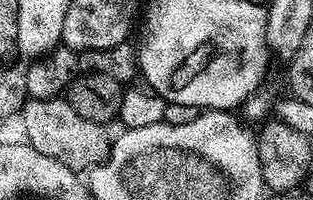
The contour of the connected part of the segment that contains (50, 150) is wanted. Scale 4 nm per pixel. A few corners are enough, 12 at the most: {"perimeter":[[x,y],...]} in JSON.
{"perimeter":[[64,97],[29,98],[24,141],[72,170],[105,161],[111,138]]}

